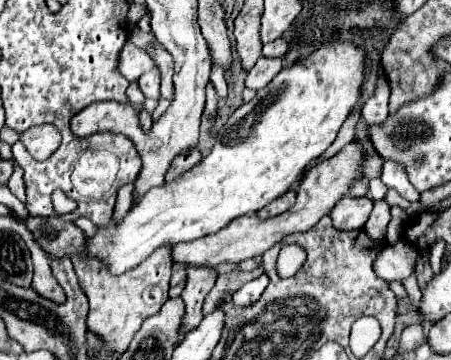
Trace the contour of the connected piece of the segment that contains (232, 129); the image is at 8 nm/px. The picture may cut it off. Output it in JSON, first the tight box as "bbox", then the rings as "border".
{"bbox":[86,41,366,273],"border":[[[354,41],[326,43],[312,51],[308,57],[300,57],[294,65],[284,67],[256,97],[240,105],[226,125],[218,131],[216,145],[210,155],[204,157],[196,167],[186,171],[174,183],[164,183],[162,187],[150,189],[138,205],[124,217],[124,221],[110,221],[106,227],[98,229],[92,239],[86,239],[86,253],[98,257],[102,263],[110,265],[112,273],[122,273],[146,259],[162,243],[184,243],[194,241],[202,235],[216,233],[226,227],[232,219],[246,213],[256,213],[270,201],[284,195],[292,183],[304,173],[306,165],[318,159],[336,139],[342,123],[348,119],[362,95],[362,85],[366,83],[366,51]]]}

